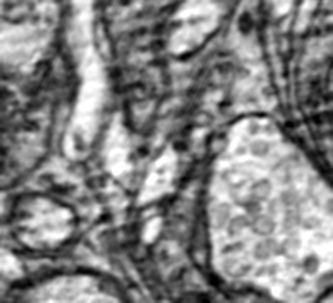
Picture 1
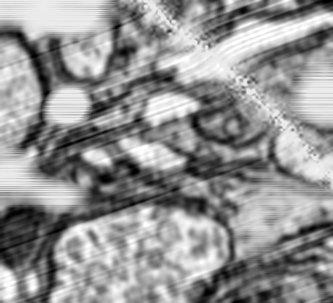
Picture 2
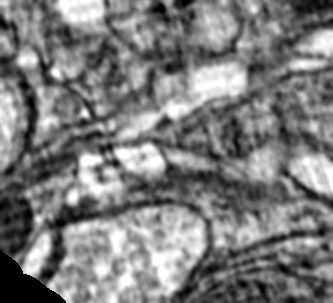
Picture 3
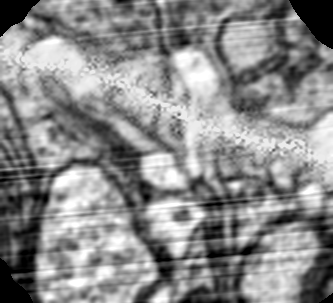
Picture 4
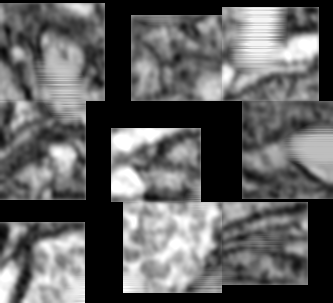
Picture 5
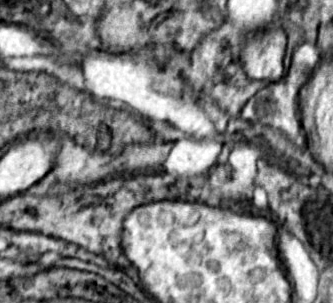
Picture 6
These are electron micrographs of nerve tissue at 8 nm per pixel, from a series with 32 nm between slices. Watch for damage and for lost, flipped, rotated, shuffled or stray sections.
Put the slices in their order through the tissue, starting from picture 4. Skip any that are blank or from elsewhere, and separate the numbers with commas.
4, 3, 6, 5, 1, 2

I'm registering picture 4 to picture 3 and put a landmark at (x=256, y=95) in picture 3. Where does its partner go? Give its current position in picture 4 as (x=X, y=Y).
(x=164, y=52)

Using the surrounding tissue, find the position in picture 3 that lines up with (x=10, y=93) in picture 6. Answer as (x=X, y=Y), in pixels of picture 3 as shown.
(x=322, y=93)

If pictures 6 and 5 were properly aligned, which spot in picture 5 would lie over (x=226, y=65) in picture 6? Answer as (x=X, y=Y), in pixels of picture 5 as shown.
(x=99, y=67)

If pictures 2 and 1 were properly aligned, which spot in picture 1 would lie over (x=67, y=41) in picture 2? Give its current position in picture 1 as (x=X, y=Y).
(x=30, y=239)

